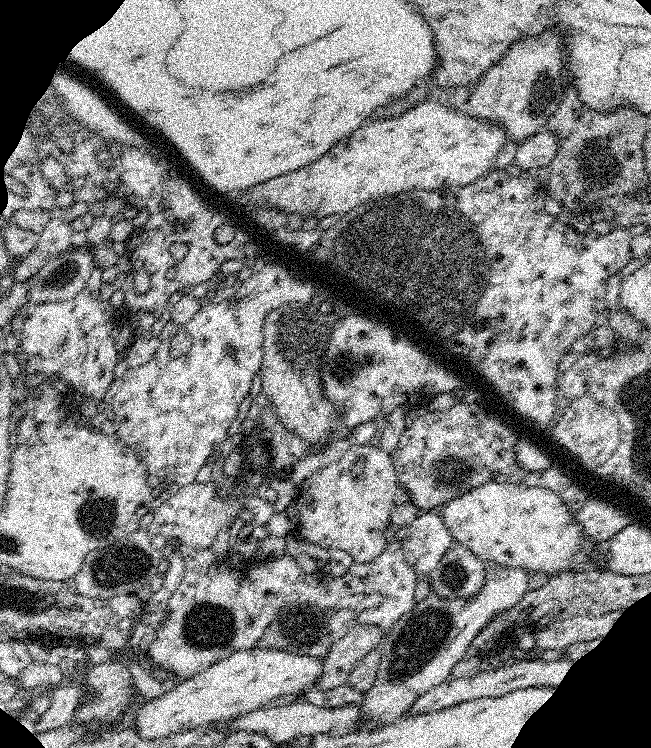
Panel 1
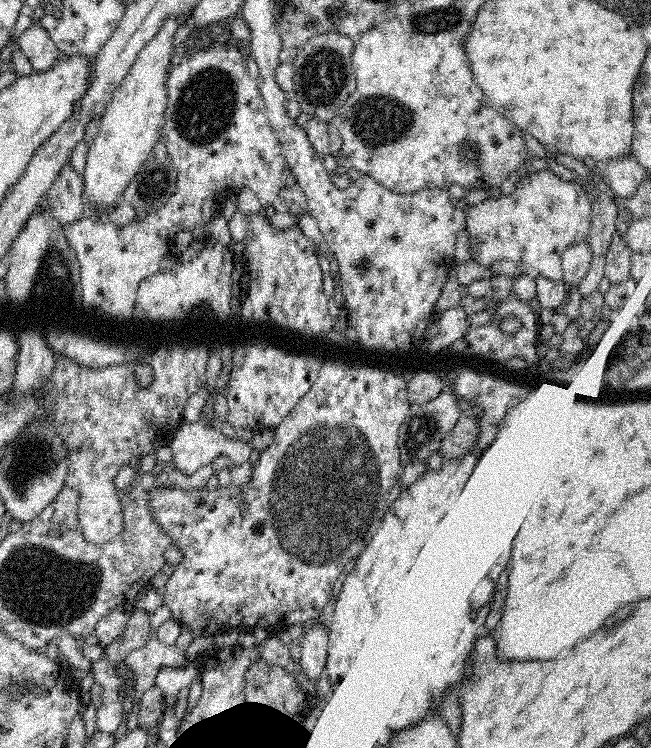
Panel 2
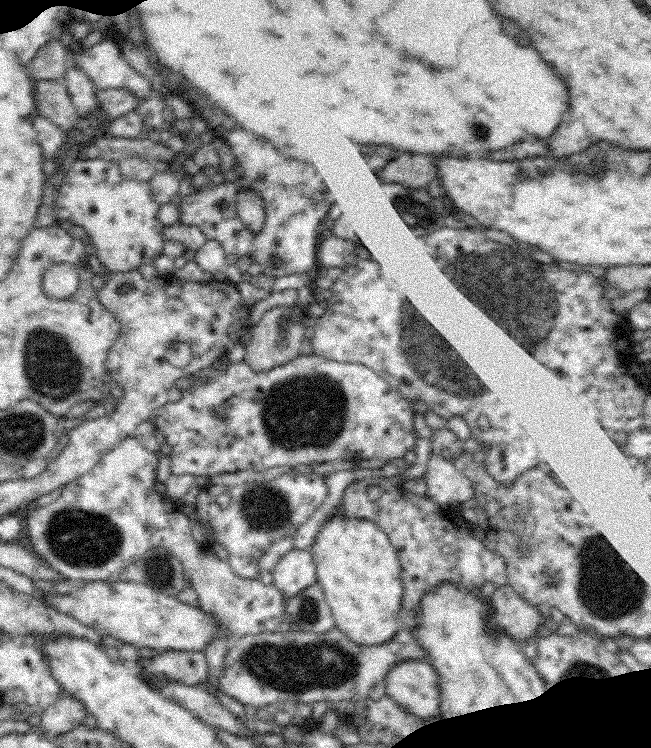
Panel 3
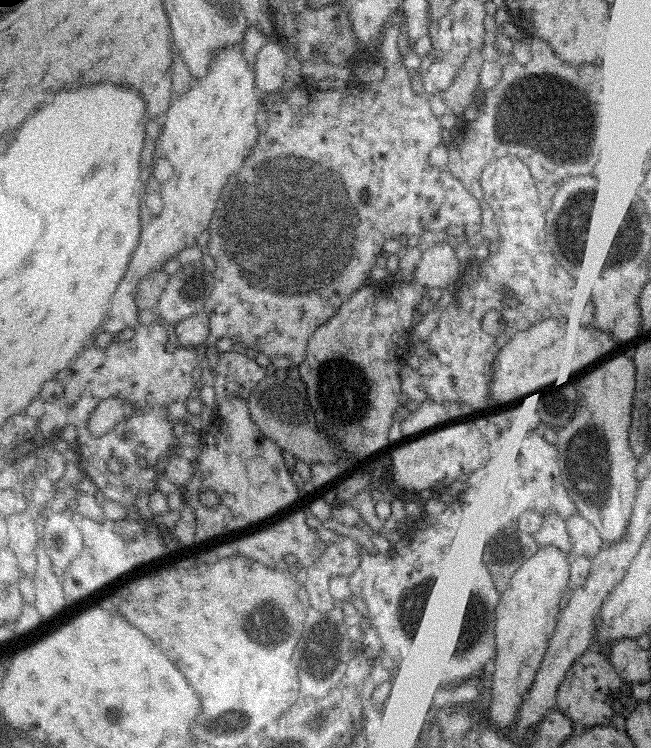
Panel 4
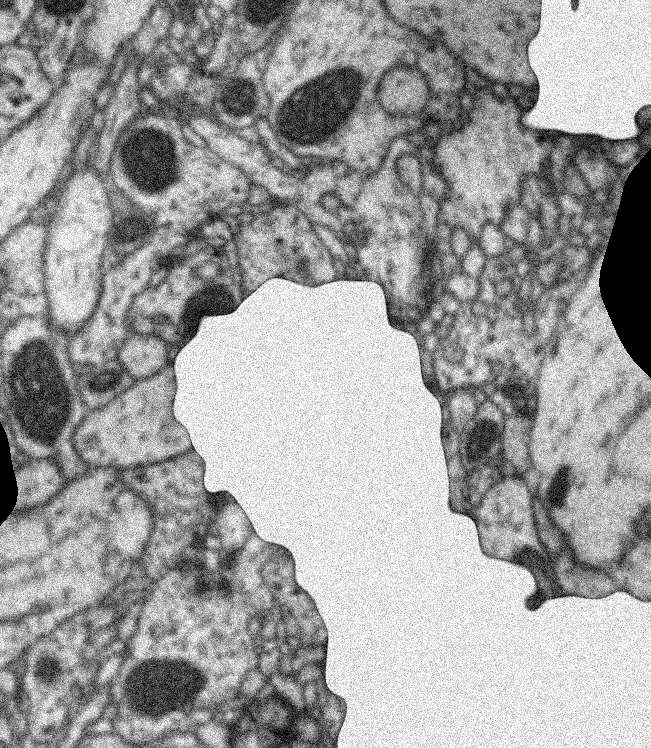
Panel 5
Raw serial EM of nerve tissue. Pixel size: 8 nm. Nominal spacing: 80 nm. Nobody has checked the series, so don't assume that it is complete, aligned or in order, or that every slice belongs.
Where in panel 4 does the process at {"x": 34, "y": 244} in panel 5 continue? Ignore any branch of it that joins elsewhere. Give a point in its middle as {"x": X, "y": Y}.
{"x": 583, "y": 538}

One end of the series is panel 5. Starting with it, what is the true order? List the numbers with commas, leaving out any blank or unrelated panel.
5, 3, 2, 4, 1

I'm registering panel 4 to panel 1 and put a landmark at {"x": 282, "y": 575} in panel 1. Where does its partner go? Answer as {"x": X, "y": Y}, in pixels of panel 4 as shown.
{"x": 436, "y": 529}

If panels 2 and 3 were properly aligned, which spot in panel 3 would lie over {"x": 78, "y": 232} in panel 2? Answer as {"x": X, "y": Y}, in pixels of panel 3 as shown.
{"x": 209, "y": 644}

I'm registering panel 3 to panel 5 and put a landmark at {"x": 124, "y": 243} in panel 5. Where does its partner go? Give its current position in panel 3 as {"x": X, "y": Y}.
{"x": 172, "y": 576}

